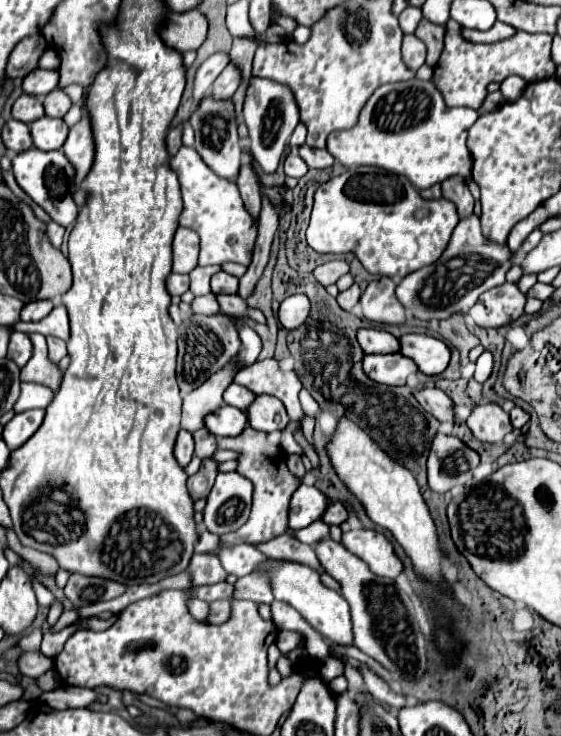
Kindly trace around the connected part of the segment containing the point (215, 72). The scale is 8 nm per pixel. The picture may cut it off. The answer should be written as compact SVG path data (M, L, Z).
M217 52L213 56L209 56L201 68L197 70L197 76L195 76L195 90L193 90L193 96L195 96L195 104L201 100L201 96L211 88L211 84L215 82L215 78L223 72L223 68L229 64L229 54L227 52Z

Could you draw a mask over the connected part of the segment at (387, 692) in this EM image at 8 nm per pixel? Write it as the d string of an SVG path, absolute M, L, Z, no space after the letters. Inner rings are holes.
M361 670L361 674L363 674L363 678L365 678L367 690L373 692L373 696L377 696L377 700L381 700L381 702L385 702L385 704L389 704L389 706L393 706L393 708L403 708L403 706L407 704L407 698L405 698L403 694L393 692L393 690L389 688L389 684L387 684L383 678L379 678L375 672L371 672L371 670Z

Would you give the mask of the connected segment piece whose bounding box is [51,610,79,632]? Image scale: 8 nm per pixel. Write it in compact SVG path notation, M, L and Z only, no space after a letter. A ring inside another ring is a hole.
M77 610L64 611L60 616L57 623L51 627L52 632L59 632L63 628L71 625L73 622L79 619L79 613Z

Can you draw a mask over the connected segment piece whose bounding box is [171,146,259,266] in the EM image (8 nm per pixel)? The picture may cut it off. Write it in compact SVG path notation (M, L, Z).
M181 146L175 156L171 156L171 168L177 172L183 194L183 212L179 224L195 230L201 236L199 266L237 262L243 266L251 264L259 216L251 216L241 200L237 184L233 180L217 176L197 154L195 148Z

